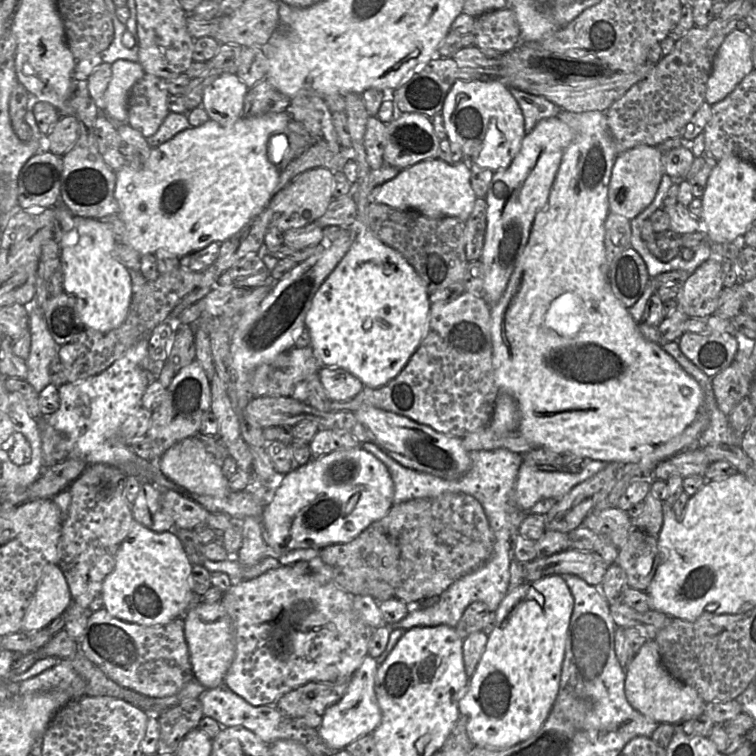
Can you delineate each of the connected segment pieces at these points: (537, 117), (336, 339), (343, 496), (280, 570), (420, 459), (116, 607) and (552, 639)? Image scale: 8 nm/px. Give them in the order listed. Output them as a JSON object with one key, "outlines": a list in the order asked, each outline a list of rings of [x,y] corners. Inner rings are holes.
{"outlines":[[[[508,87],[508,90],[522,111],[525,134],[529,134],[539,121],[557,117],[561,111],[557,105],[542,96],[531,95],[514,87]]],[[[361,94],[344,95],[348,127],[352,138],[350,158],[358,166],[358,180],[352,184],[348,196],[356,203],[356,219],[353,223],[355,239],[345,257],[327,277],[313,297],[305,316],[304,326],[311,336],[311,348],[321,367],[342,368],[357,377],[364,386],[379,388],[393,380],[407,365],[423,340],[430,314],[429,296],[413,267],[397,250],[385,245],[369,228],[367,209],[370,191],[367,177],[371,171],[364,147],[364,135],[370,117]]],[[[364,449],[335,451],[285,475],[262,516],[262,537],[274,551],[345,544],[393,506],[394,483],[386,466]]],[[[281,565],[266,571],[256,578],[232,584],[231,587],[224,592],[222,604],[231,618],[235,633],[235,656],[226,673],[224,683],[226,683],[233,692],[243,697],[254,706],[269,705],[273,702],[277,702],[284,694],[310,682],[336,681],[339,678],[351,679],[363,659],[368,655],[369,644],[375,631],[375,629],[368,625],[356,611],[352,595],[334,584],[321,583],[309,575],[298,574],[295,572],[292,565]]],[[[362,407],[354,412],[355,418],[373,435],[372,443],[381,448],[400,465],[418,472],[427,473],[445,480],[457,480],[465,475],[471,466],[470,452],[462,446],[461,438],[439,433],[429,426],[419,424],[405,416],[374,407]]],[[[134,520],[118,549],[113,571],[103,581],[101,596],[104,608],[115,618],[143,626],[166,624],[178,617],[184,619],[187,610],[201,598],[193,591],[192,567],[176,532],[155,532]]],[[[561,575],[524,582],[508,591],[495,611],[495,627],[488,636],[485,650],[469,679],[469,689],[459,701],[460,715],[467,719],[467,733],[475,747],[493,750],[509,748],[529,739],[543,726],[559,692],[573,607],[573,595]]]]}

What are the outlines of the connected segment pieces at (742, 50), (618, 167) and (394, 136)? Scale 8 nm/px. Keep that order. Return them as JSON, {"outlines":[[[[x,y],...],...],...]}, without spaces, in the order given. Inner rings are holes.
{"outlines":[[[[734,29],[719,47],[709,75],[705,102],[711,106],[725,99],[753,70],[749,32]]],[[[639,145],[619,153],[608,188],[609,213],[632,220],[653,201],[664,174],[664,154],[656,146]]],[[[417,113],[398,114],[387,124],[384,162],[403,170],[423,160],[437,158],[440,142],[431,118]]]]}

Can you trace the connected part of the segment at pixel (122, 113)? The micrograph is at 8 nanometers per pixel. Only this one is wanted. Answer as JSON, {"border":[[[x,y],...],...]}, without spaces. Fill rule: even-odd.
{"border":[[[118,59],[111,64],[111,79],[100,102],[102,112],[112,121],[127,122],[128,99],[133,85],[145,75],[139,62]]]}

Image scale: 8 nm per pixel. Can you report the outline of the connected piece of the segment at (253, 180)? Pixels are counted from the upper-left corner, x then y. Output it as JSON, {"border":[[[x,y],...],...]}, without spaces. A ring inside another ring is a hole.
{"border":[[[287,111],[254,117],[242,116],[234,124],[226,127],[222,127],[217,122],[209,120],[199,127],[191,126],[161,145],[153,147],[148,160],[141,167],[131,168],[128,164],[122,166],[116,172],[115,198],[120,208],[120,218],[126,226],[126,243],[124,244],[128,244],[141,256],[145,254],[154,254],[156,251],[162,250],[180,258],[187,254],[197,252],[212,242],[222,243],[239,232],[262,212],[275,195],[275,188],[282,170],[280,165],[274,162],[269,153],[270,140],[273,136],[280,134],[288,136],[288,125],[290,121],[291,117]]]}

